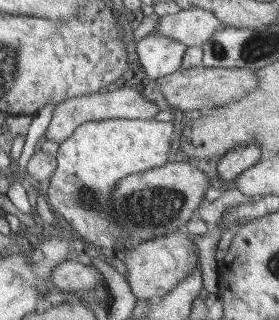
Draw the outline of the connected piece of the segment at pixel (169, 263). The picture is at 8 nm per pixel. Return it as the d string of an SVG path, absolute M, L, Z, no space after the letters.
M183 228L180 232L142 241L123 251L122 261L129 271L129 276L125 279L130 283L133 293L139 300L155 299L167 295L172 287L186 279L198 267L196 247L190 242L189 236L187 229Z

